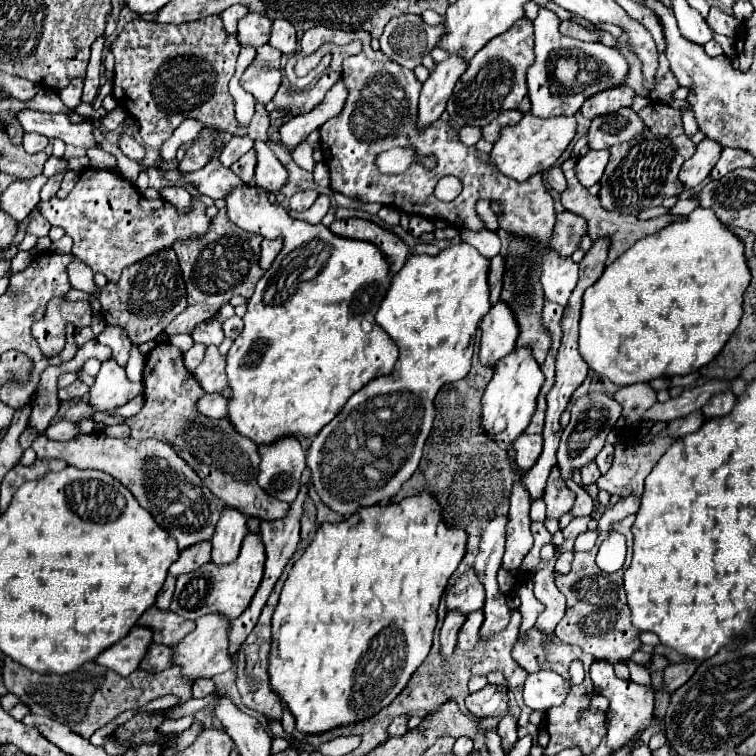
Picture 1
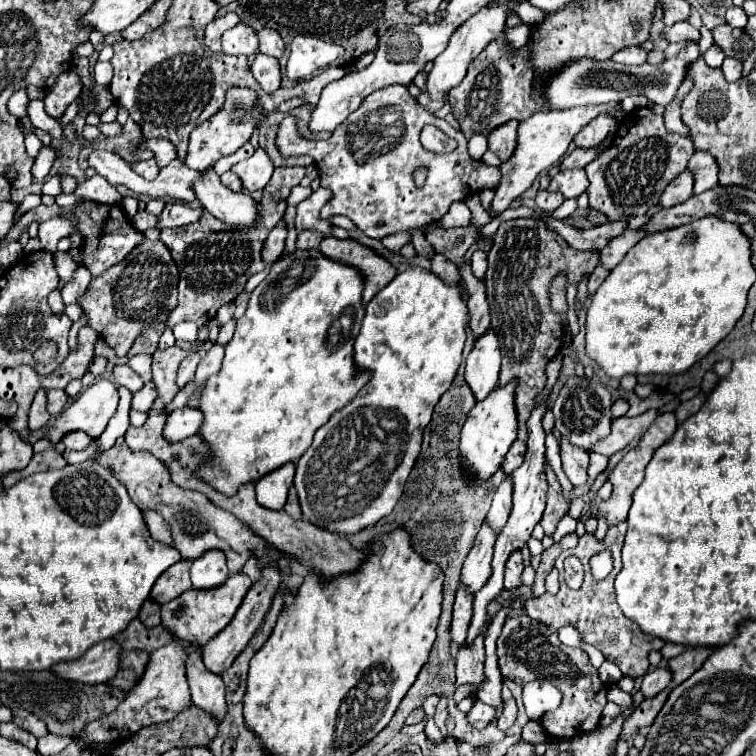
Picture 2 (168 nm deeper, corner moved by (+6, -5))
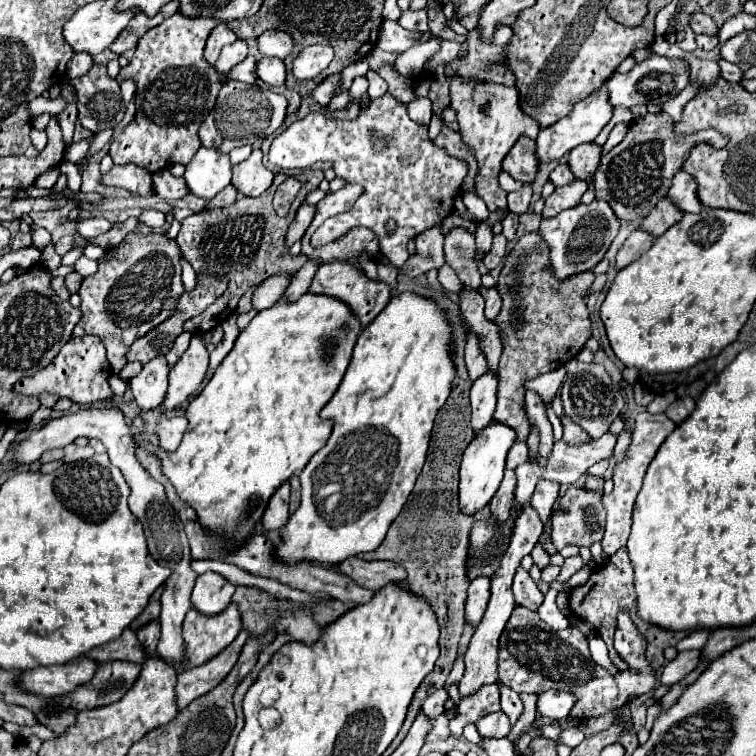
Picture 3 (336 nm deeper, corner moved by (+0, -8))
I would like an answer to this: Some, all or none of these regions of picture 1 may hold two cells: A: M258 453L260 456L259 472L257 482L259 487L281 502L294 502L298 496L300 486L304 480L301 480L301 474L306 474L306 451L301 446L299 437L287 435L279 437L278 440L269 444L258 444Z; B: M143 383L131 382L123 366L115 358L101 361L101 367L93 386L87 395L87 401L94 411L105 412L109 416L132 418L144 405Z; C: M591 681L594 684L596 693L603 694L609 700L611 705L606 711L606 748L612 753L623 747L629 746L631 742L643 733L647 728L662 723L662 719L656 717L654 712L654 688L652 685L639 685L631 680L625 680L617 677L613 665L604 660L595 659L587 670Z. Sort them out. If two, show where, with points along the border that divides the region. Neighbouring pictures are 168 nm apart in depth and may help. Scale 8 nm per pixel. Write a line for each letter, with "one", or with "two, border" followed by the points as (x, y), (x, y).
A: one
B: two, border (141, 395), (137, 395), (111, 410), (103, 411)
C: one

